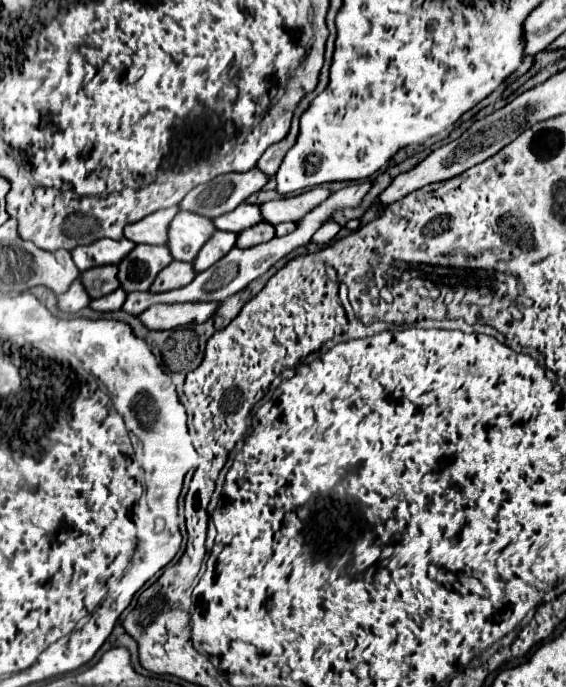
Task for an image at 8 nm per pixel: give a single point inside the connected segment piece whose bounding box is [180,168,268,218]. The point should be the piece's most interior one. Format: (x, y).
(221, 195)

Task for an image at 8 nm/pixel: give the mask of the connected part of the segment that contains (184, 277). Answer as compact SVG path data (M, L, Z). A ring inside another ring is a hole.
M172 262L156 276L150 290L152 292L176 290L176 288L182 288L182 286L190 284L194 280L194 276L196 276L196 270L190 262Z

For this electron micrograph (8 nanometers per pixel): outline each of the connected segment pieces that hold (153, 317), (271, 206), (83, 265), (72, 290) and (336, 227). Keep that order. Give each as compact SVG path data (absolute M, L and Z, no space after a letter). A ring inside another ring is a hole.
M184 302L184 304L156 304L144 310L138 318L152 330L176 328L186 324L206 322L216 314L220 302Z
M318 186L318 188L312 188L298 196L288 196L288 198L266 202L266 204L262 204L264 222L270 222L270 224L296 222L296 220L300 220L300 216L304 216L304 212L310 212L312 208L322 204L330 194L332 192L328 188Z
M102 238L88 246L74 248L72 258L74 258L74 264L80 268L80 272L86 272L88 268L94 268L94 266L120 264L132 252L134 246L136 244L128 238L122 238L122 240Z
M80 278L72 282L72 286L68 288L68 292L64 292L64 294L58 296L58 306L64 312L78 312L84 306L88 306L88 302L90 302L90 296L88 296L84 284L80 282Z
M330 220L330 224L324 224L324 228L320 228L320 232L316 232L316 236L312 238L312 242L326 246L332 238L336 238L338 232L340 232L340 224L334 222L334 220Z

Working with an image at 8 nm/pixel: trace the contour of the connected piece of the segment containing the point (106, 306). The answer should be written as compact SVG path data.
M118 288L118 290L110 292L110 294L104 296L104 298L92 300L92 302L90 302L90 308L92 308L92 310L98 310L98 312L116 312L116 310L122 308L124 300L126 300L126 292L124 292L122 288Z

